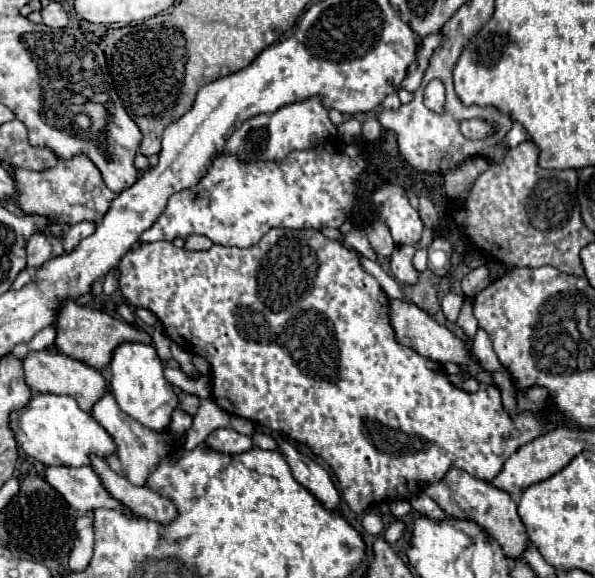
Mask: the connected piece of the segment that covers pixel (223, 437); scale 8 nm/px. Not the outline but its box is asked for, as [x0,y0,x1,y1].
[205,428,253,454]

